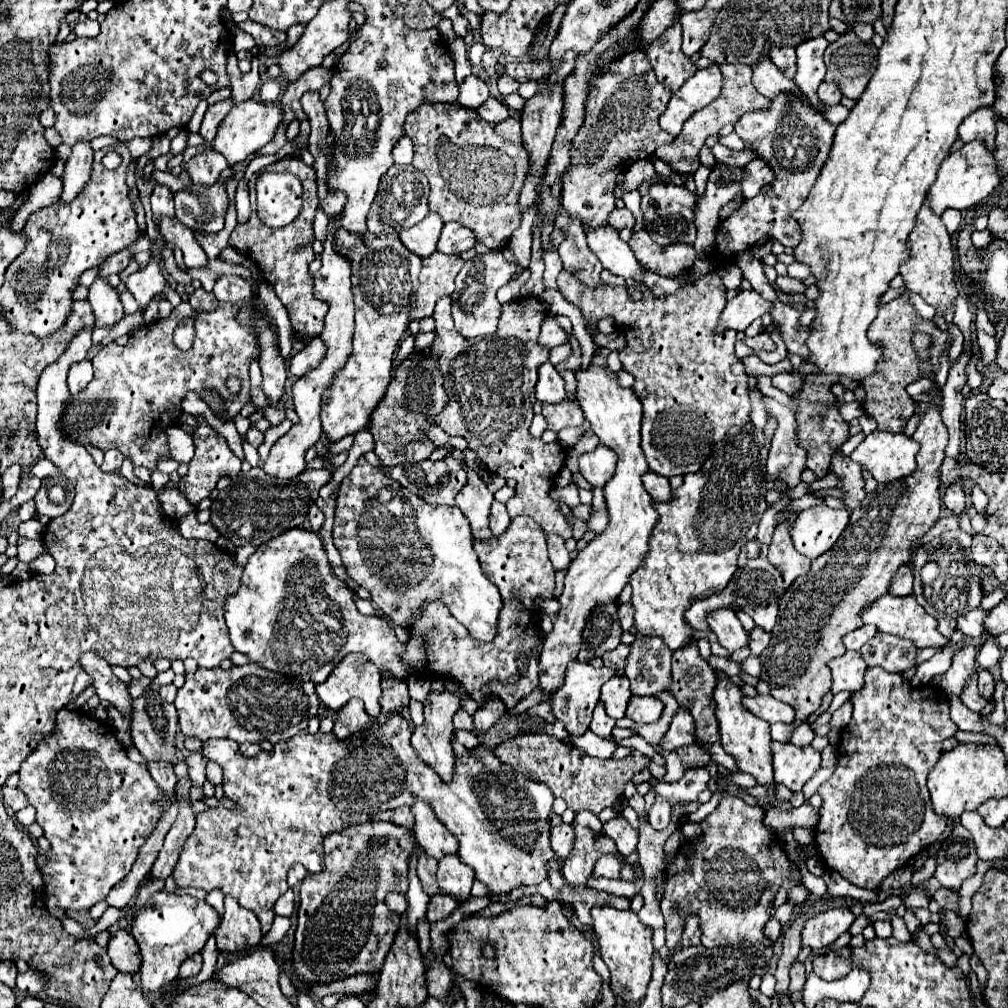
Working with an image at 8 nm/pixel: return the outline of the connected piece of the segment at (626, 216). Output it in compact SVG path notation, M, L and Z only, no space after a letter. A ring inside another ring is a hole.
M627 207L615 209L615 211L611 213L611 217L609 217L609 225L611 225L615 231L621 231L621 229L633 229L635 217L633 217L633 213L631 213Z

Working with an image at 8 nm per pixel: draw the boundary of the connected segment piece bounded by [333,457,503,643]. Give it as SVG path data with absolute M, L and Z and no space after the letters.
M361 457L353 471L339 485L333 543L339 549L343 567L347 569L349 577L373 595L373 605L395 625L409 627L419 619L423 603L443 601L449 607L449 613L461 621L475 639L483 643L495 639L503 601L499 589L483 575L479 567L477 555L473 551L471 527L467 525L467 519L459 507L429 505L421 497L403 489L395 479L391 479L385 467L369 465L369 461Z

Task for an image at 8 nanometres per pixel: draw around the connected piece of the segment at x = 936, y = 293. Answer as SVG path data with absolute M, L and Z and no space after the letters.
M927 201L923 203L923 209L919 213L919 221L915 223L915 229L909 235L909 259L901 265L901 277L905 281L905 287L913 293L917 293L925 303L933 305L939 311L953 311L955 297L959 295L957 291L957 281L955 281L955 265L953 265L953 247L951 247L951 237L941 221L937 217Z

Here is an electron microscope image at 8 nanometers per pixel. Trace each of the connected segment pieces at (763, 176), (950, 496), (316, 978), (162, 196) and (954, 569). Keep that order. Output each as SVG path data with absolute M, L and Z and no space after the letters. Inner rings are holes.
M753 159L749 161L745 167L743 167L743 179L741 179L741 191L743 195L749 199L749 197L755 197L759 195L763 183L771 183L773 181L773 173L771 173L771 167L761 161L761 159Z
M953 483L945 489L945 495L943 495L943 505L951 511L951 513L963 513L965 509L965 493L963 493L963 487L959 483Z
M383 821L351 825L323 839L325 869L315 875L307 873L299 889L297 943L293 949L293 967L299 981L327 983L341 975L345 979L355 973L381 969L399 931L399 913L387 909L385 897L393 891L407 893L407 869L413 847L411 829ZM383 835L389 837L385 845L369 845L369 839Z
M155 183L153 193L151 193L151 211L153 211L155 221L163 215L175 217L175 213L173 213L173 193L171 193L169 187Z
M961 529L941 533L937 539L931 543L919 547L913 557L913 575L915 575L915 597L919 605L933 615L935 619L957 619L963 613L969 613L971 609L977 609L983 599L983 587L981 587L981 577L979 577L979 565L971 559L971 535L963 533ZM951 541L951 557L949 557L949 545ZM945 543L945 549L943 549ZM927 563L937 563L937 575L933 581L925 583L923 581L923 567Z

